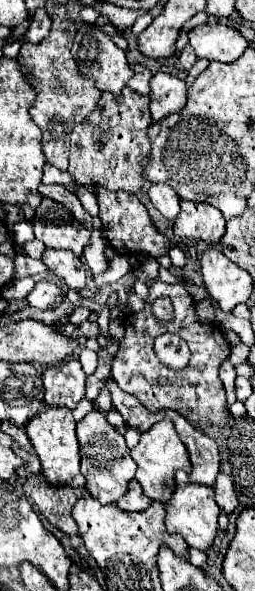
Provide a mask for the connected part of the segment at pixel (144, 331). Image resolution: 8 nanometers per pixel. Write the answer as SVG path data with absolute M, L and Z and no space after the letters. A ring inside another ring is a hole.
M159 277L147 283L149 297L145 299L145 309L141 313L131 313L123 317L125 337L121 339L121 349L115 355L113 363L113 379L125 391L135 395L149 411L159 409L173 409L181 413L191 425L225 425L229 411L225 407L225 389L219 379L219 365L229 357L229 343L225 341L223 331L213 323L201 323L195 315L193 297L185 291L183 285L163 283ZM169 295L175 307L175 319L167 325L161 325L153 313L151 303L159 297ZM161 333L175 333L179 335L191 349L189 365L183 371L171 371L171 381L167 379L167 369L157 361L153 353L153 341Z

